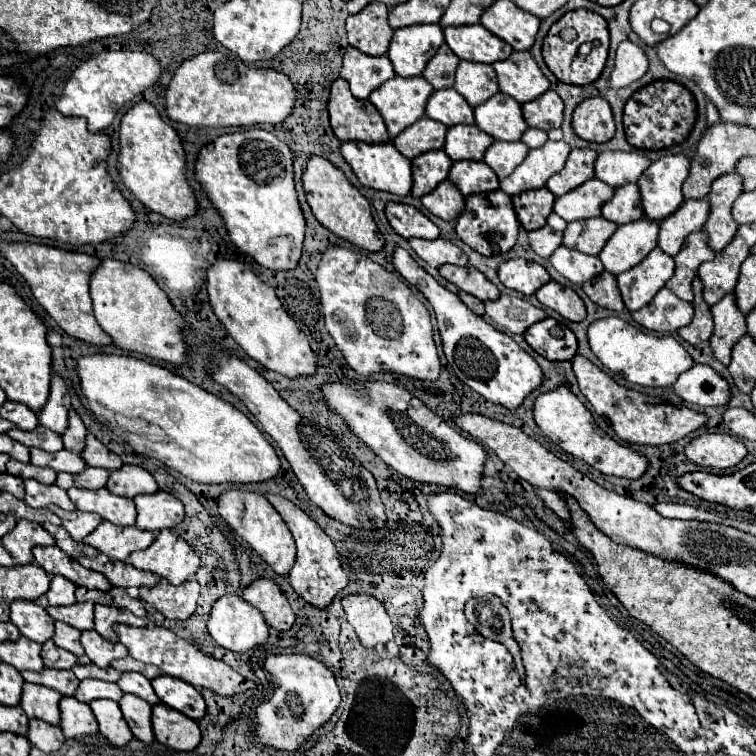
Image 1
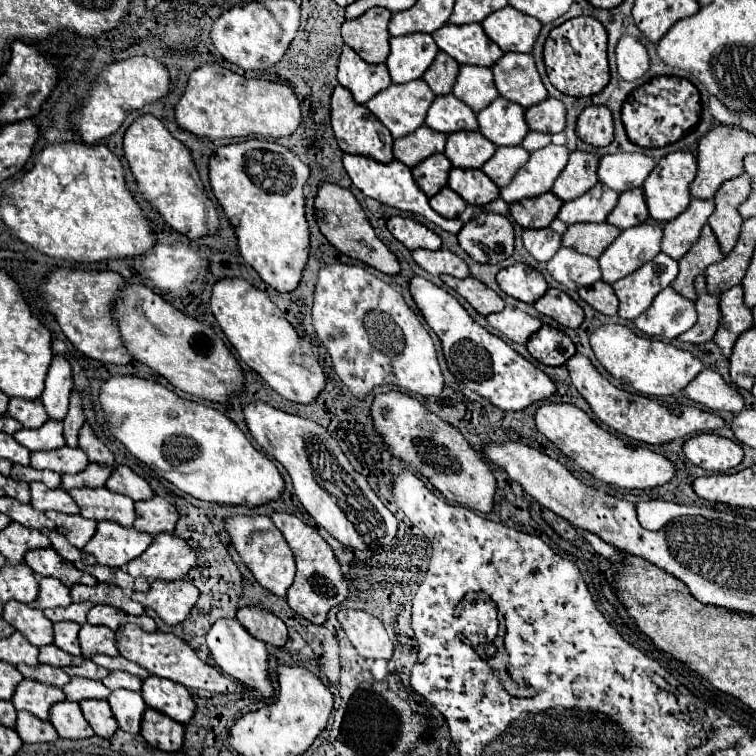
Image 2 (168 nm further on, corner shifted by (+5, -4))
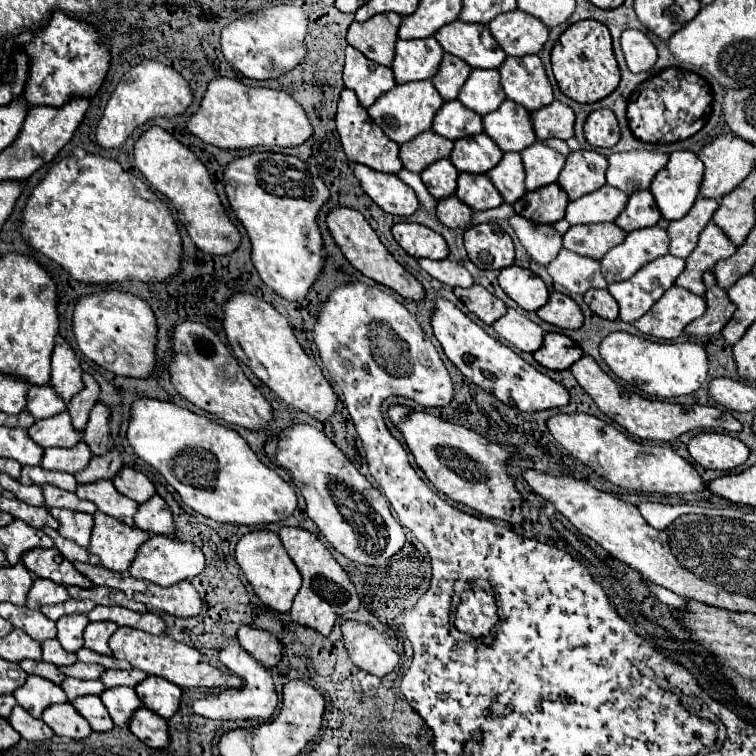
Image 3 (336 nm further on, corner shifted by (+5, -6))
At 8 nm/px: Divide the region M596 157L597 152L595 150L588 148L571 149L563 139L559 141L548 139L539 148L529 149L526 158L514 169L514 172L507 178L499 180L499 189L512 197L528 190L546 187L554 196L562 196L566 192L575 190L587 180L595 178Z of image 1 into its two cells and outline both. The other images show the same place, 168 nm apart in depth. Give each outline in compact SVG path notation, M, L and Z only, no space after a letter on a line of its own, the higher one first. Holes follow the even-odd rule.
M547 140L539 148L529 149L523 162L507 178L499 180L499 189L508 196L543 188L553 174L560 172L568 159L571 148L569 144Z
M588 148L571 149L564 168L553 174L545 187L557 197L575 190L587 180L595 178L596 157L595 150Z

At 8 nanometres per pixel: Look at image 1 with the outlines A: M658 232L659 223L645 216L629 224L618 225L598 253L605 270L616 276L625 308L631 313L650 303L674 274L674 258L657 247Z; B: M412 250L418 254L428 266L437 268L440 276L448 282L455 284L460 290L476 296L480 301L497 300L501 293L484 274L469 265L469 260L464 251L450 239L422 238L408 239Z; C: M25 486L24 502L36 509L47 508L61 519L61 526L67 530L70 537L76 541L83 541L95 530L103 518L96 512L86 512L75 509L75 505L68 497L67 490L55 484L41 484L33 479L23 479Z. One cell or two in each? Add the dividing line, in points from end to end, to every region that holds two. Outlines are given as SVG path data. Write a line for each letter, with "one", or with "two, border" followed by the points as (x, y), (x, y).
A: two, border (656, 247), (638, 263), (616, 276)
B: two, border (468, 265), (461, 266), (444, 263), (437, 268)
C: two, border (46, 507), (55, 504), (64, 510), (75, 509)

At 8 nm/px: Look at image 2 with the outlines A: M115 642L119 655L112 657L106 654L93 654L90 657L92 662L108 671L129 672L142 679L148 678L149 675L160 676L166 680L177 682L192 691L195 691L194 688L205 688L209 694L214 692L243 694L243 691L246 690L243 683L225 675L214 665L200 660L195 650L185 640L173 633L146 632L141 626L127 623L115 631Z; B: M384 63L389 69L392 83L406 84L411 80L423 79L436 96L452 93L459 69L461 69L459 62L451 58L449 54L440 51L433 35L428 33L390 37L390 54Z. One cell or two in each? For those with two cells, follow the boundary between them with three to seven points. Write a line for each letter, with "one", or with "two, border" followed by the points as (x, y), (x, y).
A: two, border (119, 655), (134, 661), (149, 674)
B: two, border (440, 51), (422, 74), (422, 78)

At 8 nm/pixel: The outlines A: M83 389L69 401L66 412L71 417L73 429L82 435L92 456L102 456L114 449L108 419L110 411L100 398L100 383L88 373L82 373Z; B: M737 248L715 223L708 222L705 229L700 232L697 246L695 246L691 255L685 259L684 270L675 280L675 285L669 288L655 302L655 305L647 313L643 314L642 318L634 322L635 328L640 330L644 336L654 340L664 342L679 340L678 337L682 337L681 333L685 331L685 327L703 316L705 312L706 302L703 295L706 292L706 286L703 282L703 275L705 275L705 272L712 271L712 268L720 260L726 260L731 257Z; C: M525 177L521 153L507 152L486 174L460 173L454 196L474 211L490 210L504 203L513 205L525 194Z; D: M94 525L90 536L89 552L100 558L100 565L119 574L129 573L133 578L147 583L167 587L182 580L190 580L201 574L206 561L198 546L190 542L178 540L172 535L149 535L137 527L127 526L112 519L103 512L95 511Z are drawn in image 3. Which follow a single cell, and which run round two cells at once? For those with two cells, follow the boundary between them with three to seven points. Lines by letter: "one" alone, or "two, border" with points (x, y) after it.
A: two, border (97, 400), (89, 410), (86, 425), (81, 433)
B: two, border (675, 285), (689, 291), (702, 296)
C: two, border (486, 174), (495, 188), (504, 202)
D: two, border (150, 535), (136, 551), (128, 567), (128, 572)

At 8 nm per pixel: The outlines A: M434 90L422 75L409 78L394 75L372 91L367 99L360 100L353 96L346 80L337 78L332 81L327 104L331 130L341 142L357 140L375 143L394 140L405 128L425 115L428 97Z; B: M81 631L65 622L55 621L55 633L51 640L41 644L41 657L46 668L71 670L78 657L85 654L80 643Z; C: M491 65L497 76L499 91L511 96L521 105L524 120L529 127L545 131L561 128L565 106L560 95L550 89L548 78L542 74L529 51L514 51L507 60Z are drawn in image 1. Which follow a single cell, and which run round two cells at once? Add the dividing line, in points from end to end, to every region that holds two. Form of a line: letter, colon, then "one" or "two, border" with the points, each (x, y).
A: two, border (366, 99), (381, 116), (387, 135), (391, 139)
B: two, border (51, 639), (56, 645), (71, 651), (77, 657)
C: two, border (549, 89), (535, 97), (521, 105)

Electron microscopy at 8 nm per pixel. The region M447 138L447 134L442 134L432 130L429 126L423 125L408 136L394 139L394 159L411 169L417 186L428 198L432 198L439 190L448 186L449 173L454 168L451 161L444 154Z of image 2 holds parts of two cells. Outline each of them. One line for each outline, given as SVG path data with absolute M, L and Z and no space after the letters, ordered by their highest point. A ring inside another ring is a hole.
M423 125L408 136L394 139L394 159L413 169L419 162L438 153L444 153L448 135Z
M444 153L433 154L411 169L413 179L428 198L448 186L449 173L454 167Z

